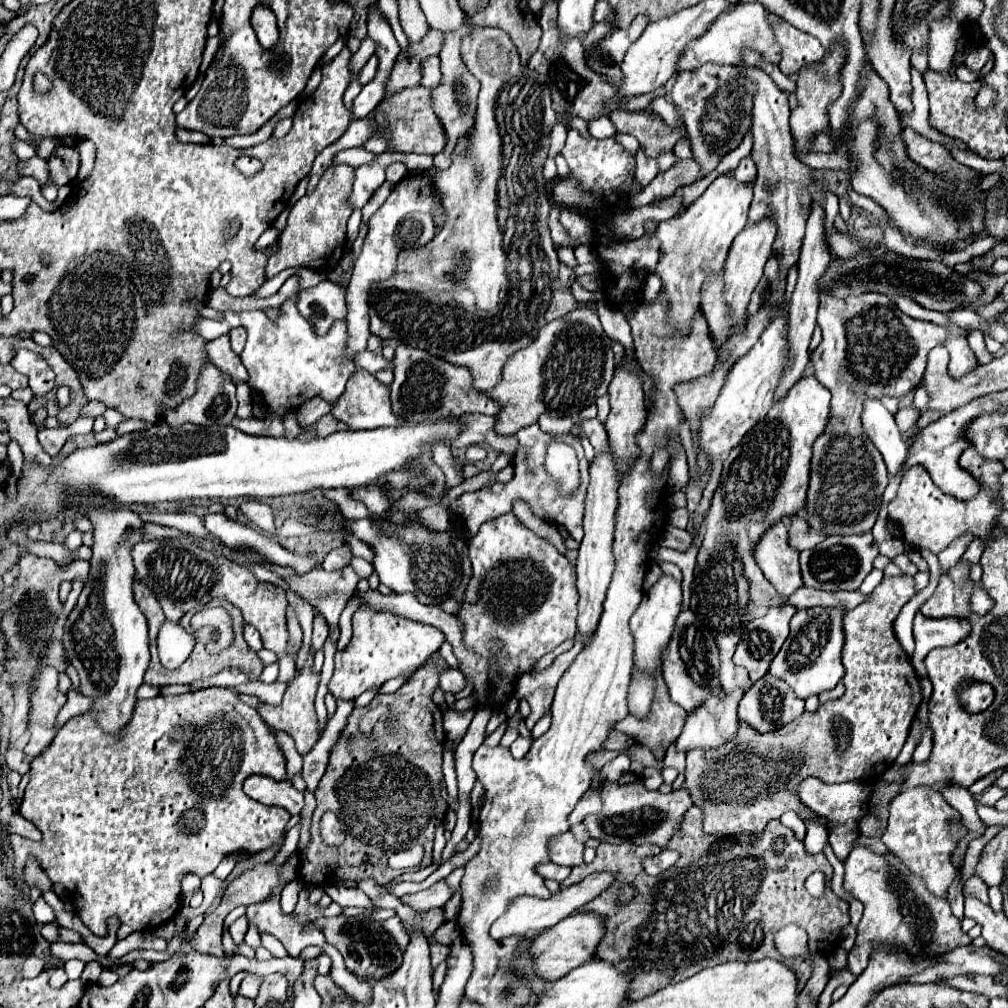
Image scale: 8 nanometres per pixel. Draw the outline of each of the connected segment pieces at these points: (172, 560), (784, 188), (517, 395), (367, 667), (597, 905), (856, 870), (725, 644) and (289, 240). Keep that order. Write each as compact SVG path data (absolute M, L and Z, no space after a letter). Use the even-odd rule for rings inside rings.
M189 537L139 541L133 547L131 555L135 561L137 579L155 593L169 621L171 621L169 613L179 611L179 617L181 617L181 613L203 607L211 599L227 599L241 611L243 619L259 631L263 647L277 653L279 664L277 680L284 683L290 683L293 680L296 659L288 653L289 633L285 616L287 591L283 587L255 579L255 575L249 569L229 561L223 555L215 555L199 547Z
M739 65L749 79L755 79L755 109L753 109L753 153L759 159L757 181L755 181L755 197L751 201L748 222L759 221L765 215L771 215L777 223L777 239L773 245L775 257L783 263L783 267L791 267L799 259L799 243L803 243L807 214L811 197L809 183L813 179L811 169L793 157L793 139L789 133L789 103L787 95L777 89L777 85L759 69Z
M577 309L549 321L539 331L535 343L517 351L503 369L499 387L489 391L489 395L503 403L503 411L497 415L499 431L515 435L519 429L537 423L543 413L551 417L577 417L585 407L593 405L607 393L615 371L615 355L597 313L593 309Z
M359 607L353 613L353 637L349 645L335 655L335 673L327 685L329 693L335 699L357 699L361 693L381 687L389 679L409 679L443 641L445 635L437 627L399 617L391 611Z
M691 807L687 811L687 819L683 819L683 827L671 843L667 843L667 849L679 851L679 861L665 873L651 877L643 871L643 859L661 853L659 847L631 847L627 843L611 845L601 843L597 847L597 855L593 863L583 863L581 867L571 869L571 875L561 883L561 887L573 885L577 881L583 881L589 873L597 871L615 871L617 883L613 883L603 895L587 903L587 907L581 907L579 911L593 911L601 915L607 921L607 935L603 943L597 947L597 957L615 963L621 971L627 971L635 979L635 987L631 989L631 999L643 999L647 995L653 995L661 987L675 985L683 981L685 977L691 977L699 973L701 969L727 963L731 959L739 961L757 961L757 959L779 959L783 961L783 955L775 947L775 933L789 923L795 923L803 929L807 929L809 935L809 951L831 955L835 949L839 949L841 943L841 929L849 925L849 905L839 899L831 891L831 877L833 867L827 859L823 859L823 853L809 855L805 851L803 841L799 841L791 829L783 827L779 819L773 819L767 823L767 827L747 841L739 841L737 837L727 835L707 835L703 831L703 811L699 807ZM813 871L821 871L827 877L825 893L821 899L815 899L807 893L805 881ZM623 885L631 885L635 889L635 897L621 905L619 893Z
M855 845L845 861L845 891L865 905L863 919L857 927L855 947L847 955L847 969L855 975L867 967L869 957L881 941L911 959L937 959L951 949L971 943L971 937L961 931L961 921L953 917L947 899L933 895L925 887L925 881L911 873L909 867L891 851L881 855L867 845Z
M803 375L783 399L773 403L767 417L743 437L723 463L721 481L705 517L705 535L691 587L691 609L697 619L709 625L719 643L721 683L727 693L735 689L747 691L753 685L747 671L731 661L741 641L743 625L763 617L771 605L781 603L775 588L755 565L751 547L771 523L803 509L809 485L811 445L825 429L829 401L831 393L819 381L813 375Z
M331 165L325 169L319 185L311 195L301 197L287 219L287 227L279 237L279 251L267 263L267 279L281 273L287 267L309 267L321 273L335 269L345 251L335 251L345 247L345 225L351 215L345 207L345 199L351 193L355 181L355 169L351 165Z

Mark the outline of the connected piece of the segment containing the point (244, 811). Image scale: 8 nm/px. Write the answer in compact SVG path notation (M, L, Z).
M207 687L201 691L193 691L193 693L183 693L183 695L157 695L153 699L139 699L135 703L131 721L123 729L119 729L115 735L113 733L107 735L107 731L103 731L99 727L97 715L91 711L81 717L73 717L57 733L51 747L45 753L41 753L39 757L35 757L31 763L33 777L25 789L25 797L23 797L19 811L27 821L35 823L35 827L43 833L43 845L36 849L36 842L25 837L9 835L9 845L11 845L13 857L15 857L13 859L13 877L21 879L29 857L35 857L37 863L41 865L41 869L49 875L49 879L53 883L61 883L69 891L69 897L73 899L77 915L95 935L99 935L99 937L107 935L107 931L109 931L107 919L109 917L117 917L121 921L121 927L117 933L119 939L125 939L133 931L153 931L153 929L161 927L163 923L167 923L169 919L173 919L173 915L179 911L179 897L181 897L179 881L185 873L195 873L199 877L207 877L209 873L213 873L213 869L221 863L223 857L227 857L231 853L259 853L283 837L285 825L289 821L289 813L281 807L269 807L269 805L263 805L263 803L247 797L243 793L243 781L255 773L271 777L275 781L285 781L287 779L285 763L287 763L287 759L277 743L275 731L271 731L271 727L259 717L259 713L251 705L247 705L239 699L239 693L235 693L227 687Z

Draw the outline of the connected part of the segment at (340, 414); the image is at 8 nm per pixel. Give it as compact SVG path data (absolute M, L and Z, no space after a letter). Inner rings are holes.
M357 369L351 379L347 381L345 393L337 399L337 403L331 409L331 415L343 423L349 425L349 429L375 429L375 427L389 427L389 425L403 425L399 417L391 411L391 399L389 399L389 387L377 381L369 371Z

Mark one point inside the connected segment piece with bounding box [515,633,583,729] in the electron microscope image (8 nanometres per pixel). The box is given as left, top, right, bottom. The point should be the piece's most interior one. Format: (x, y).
(541, 686)

